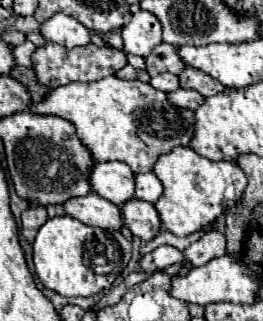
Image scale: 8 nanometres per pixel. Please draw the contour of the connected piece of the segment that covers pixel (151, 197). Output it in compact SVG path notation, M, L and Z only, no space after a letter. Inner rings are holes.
M152 172L134 174L134 184L136 184L134 198L140 198L140 200L146 200L146 202L154 204L162 194L162 184Z

